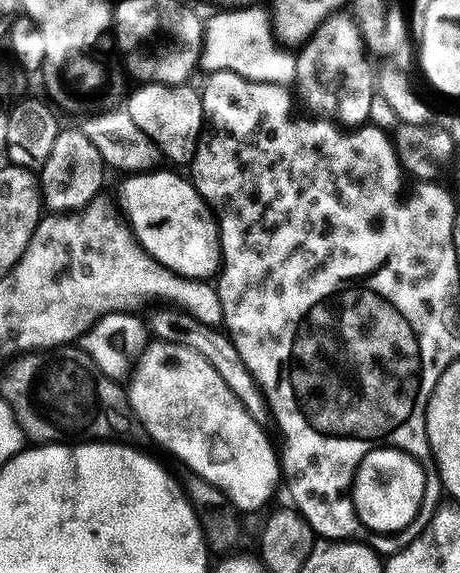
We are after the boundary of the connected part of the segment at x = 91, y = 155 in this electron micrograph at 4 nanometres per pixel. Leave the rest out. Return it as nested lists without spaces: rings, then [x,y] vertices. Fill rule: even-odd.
[[[64,127],[57,142],[53,142],[51,159],[44,162],[37,172],[44,205],[55,214],[83,209],[90,200],[100,195],[103,172],[105,165],[101,154],[97,154],[97,146],[85,138],[82,127]]]

